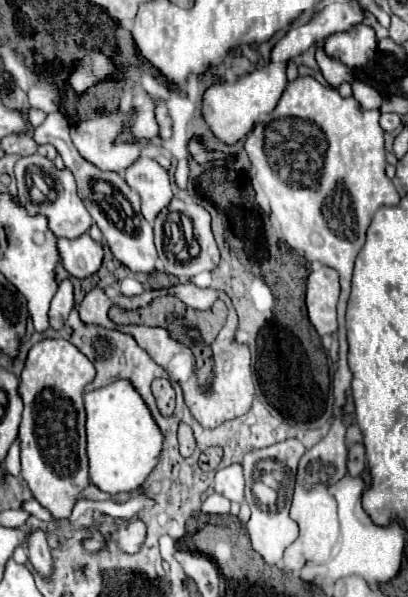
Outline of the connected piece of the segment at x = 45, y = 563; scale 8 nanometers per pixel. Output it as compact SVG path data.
M34 530L26 542L28 546L28 556L30 562L34 566L34 570L48 580L54 572L54 562L52 562L52 554L50 554L50 546L46 542L46 534L42 530Z

